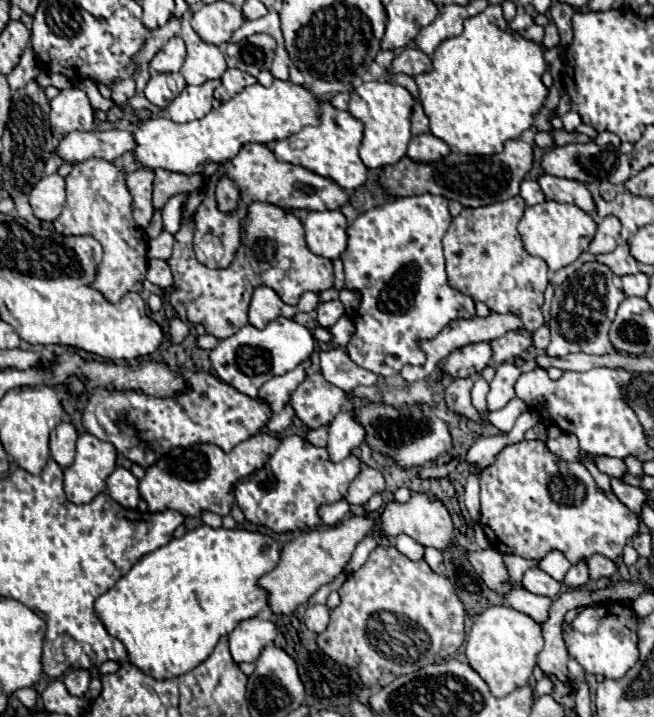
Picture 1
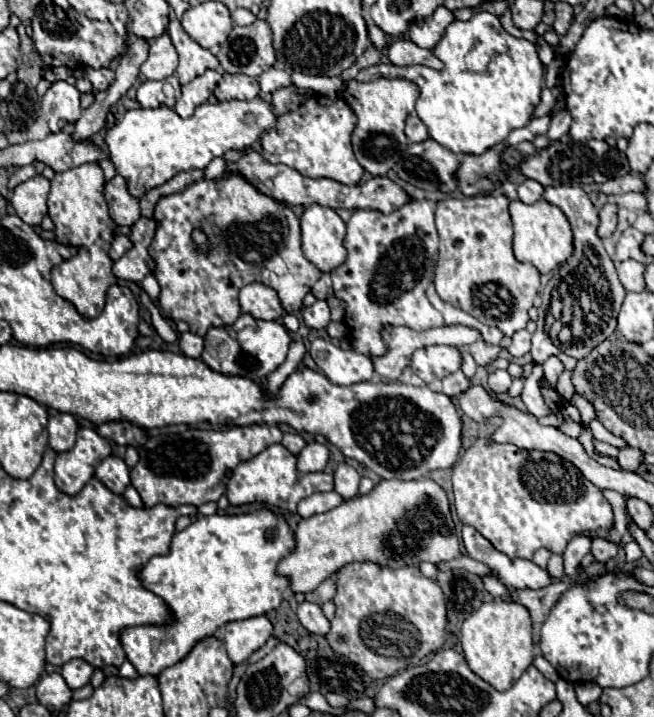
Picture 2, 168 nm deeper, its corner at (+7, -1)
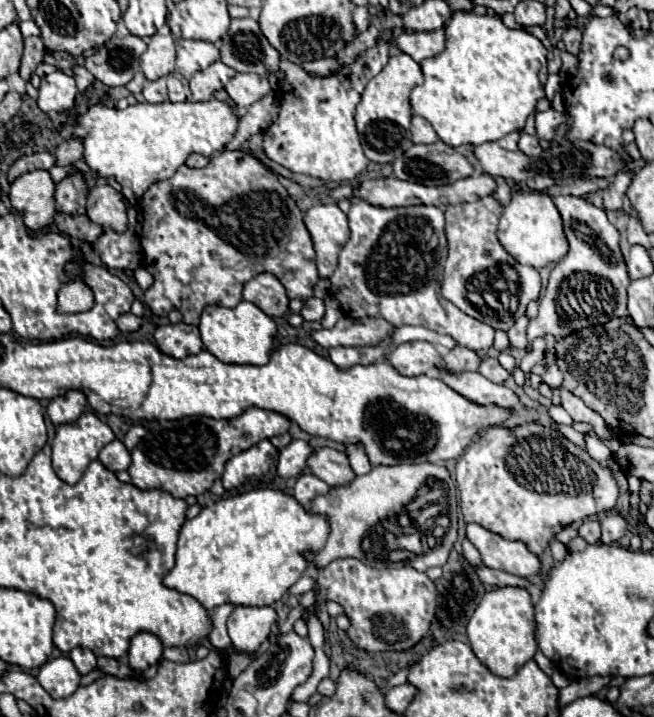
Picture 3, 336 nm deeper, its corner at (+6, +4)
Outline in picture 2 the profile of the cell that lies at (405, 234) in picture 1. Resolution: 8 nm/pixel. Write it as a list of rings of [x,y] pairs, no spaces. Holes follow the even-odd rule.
[[[421,199],[421,201],[409,201],[403,207],[391,211],[389,215],[373,209],[357,209],[353,211],[351,219],[347,221],[347,237],[345,237],[345,247],[347,247],[347,259],[331,271],[333,277],[333,289],[335,297],[345,301],[345,325],[347,325],[347,337],[351,341],[353,351],[367,355],[367,357],[381,357],[387,347],[381,338],[381,327],[385,325],[409,325],[415,331],[425,331],[431,327],[441,327],[441,325],[467,325],[477,331],[481,331],[483,339],[487,343],[499,345],[501,339],[505,337],[497,327],[487,327],[479,323],[475,317],[465,313],[459,307],[453,307],[451,303],[443,301],[435,287],[433,287],[433,275],[435,275],[435,265],[437,265],[437,229],[435,229],[435,201]]]

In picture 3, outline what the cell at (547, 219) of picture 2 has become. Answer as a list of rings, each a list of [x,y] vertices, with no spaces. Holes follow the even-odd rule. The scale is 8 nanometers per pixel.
[[[532,192],[512,194],[512,202],[502,210],[496,236],[510,256],[514,256],[520,264],[534,266],[536,270],[558,262],[568,252],[560,212],[548,194],[532,194]]]

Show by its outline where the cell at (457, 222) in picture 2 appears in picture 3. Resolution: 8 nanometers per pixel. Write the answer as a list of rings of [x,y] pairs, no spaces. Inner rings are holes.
[[[480,198],[476,202],[466,202],[466,204],[456,204],[456,206],[446,206],[446,238],[448,238],[448,260],[444,264],[444,280],[442,280],[442,296],[448,298],[452,304],[456,304],[464,314],[490,324],[492,328],[498,330],[508,330],[514,322],[514,316],[506,316],[504,308],[502,310],[494,310],[488,306],[478,308],[476,304],[472,304],[466,298],[466,282],[474,276],[480,274],[488,268],[494,266],[502,266],[508,264],[512,266],[518,276],[520,276],[520,290],[518,290],[518,298],[522,300],[522,306],[518,306],[516,316],[522,316],[526,312],[528,302],[538,300],[540,294],[540,274],[536,268],[532,266],[522,266],[518,264],[510,254],[506,254],[506,250],[502,248],[502,244],[496,238],[496,228],[498,228],[498,218],[502,214],[502,206],[492,198]]]

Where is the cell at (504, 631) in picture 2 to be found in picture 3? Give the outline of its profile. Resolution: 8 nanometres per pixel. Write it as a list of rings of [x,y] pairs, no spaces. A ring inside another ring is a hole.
[[[504,586],[484,594],[476,612],[472,614],[468,628],[466,628],[470,646],[494,674],[502,674],[502,678],[510,678],[522,668],[538,650],[536,642],[536,622],[534,622],[534,608],[526,588],[518,586]]]

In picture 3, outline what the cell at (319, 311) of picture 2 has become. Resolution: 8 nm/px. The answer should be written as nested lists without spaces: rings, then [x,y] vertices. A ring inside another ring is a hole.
[[[312,296],[312,298],[308,298],[308,300],[304,302],[300,314],[302,314],[302,318],[308,320],[308,322],[312,322],[312,320],[322,320],[322,316],[324,316],[324,302],[322,302],[320,298],[314,298],[314,296]]]

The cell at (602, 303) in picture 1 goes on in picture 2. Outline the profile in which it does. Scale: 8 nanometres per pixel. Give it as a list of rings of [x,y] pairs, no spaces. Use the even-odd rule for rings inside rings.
[[[559,185],[559,187],[545,187],[543,199],[549,201],[551,205],[557,205],[567,215],[575,235],[575,251],[561,265],[561,269],[555,271],[555,275],[551,277],[551,281],[543,291],[543,303],[539,307],[539,321],[537,321],[537,331],[533,333],[531,355],[535,363],[545,363],[551,355],[559,353],[583,359],[599,343],[603,343],[615,333],[617,311],[625,299],[625,289],[621,287],[611,257],[607,255],[601,239],[597,237],[599,217],[589,195],[581,187]],[[551,299],[559,299],[563,307],[555,311],[557,315],[553,315],[551,311]],[[549,317],[553,317],[555,321],[553,325],[549,325]],[[563,331],[569,331],[569,335],[563,335]]]

